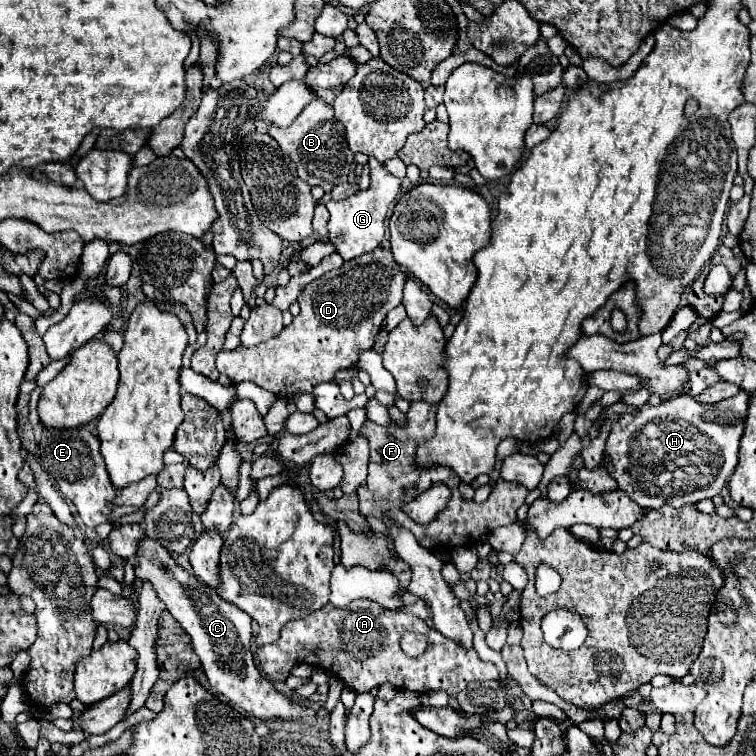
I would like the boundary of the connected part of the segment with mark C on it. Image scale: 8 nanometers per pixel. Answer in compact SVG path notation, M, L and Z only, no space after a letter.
M143 538L137 546L135 556L135 578L141 582L151 582L157 596L163 600L171 616L181 624L181 628L191 636L193 650L197 652L209 684L231 704L239 706L245 714L255 720L287 720L303 726L315 726L319 714L315 708L297 704L275 690L275 686L263 678L251 656L251 616L241 608L227 604L217 596L213 588L199 582L197 576L189 574L183 566L173 560L173 556L151 538Z

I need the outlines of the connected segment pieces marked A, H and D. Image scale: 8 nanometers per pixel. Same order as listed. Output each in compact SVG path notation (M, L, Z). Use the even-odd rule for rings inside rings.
M353 600L345 608L333 608L333 604L327 604L321 610L309 614L307 618L293 620L293 622L285 624L285 628L281 630L281 638L277 642L257 648L257 658L259 658L261 670L271 680L281 680L283 682L287 678L287 672L295 664L305 662L305 664L321 666L321 668L333 672L337 678L341 678L345 682L345 686L353 688L357 694L359 692L369 692L369 690L385 684L385 682L391 682L399 690L413 690L413 692L445 690L445 692L449 692L449 696L455 696L457 692L467 688L467 684L473 682L473 680L497 680L499 678L499 672L497 672L495 664L483 662L477 656L475 648L465 650L461 644L457 646L453 640L441 636L441 632L429 628L421 618L417 618L413 614L391 612L391 610L387 610L387 608L383 608L383 606L379 606L377 602L371 602L371 600ZM405 632L427 634L429 648L427 648L427 652L423 656L418 658L405 656L405 652L399 646L399 640L401 640L401 636Z
M741 390L737 396L721 400L717 404L703 404L689 394L679 394L665 404L637 406L635 414L621 414L621 418L613 422L603 452L607 458L605 470L617 482L617 488L645 510L663 508L663 504L683 508L693 506L705 498L713 498L721 492L737 466L739 438L743 432L747 404L749 394Z
M375 248L369 254L363 254L359 258L353 258L345 262L339 270L331 270L323 274L321 278L313 280L297 298L301 306L301 314L293 318L291 326L285 326L279 336L245 348L239 346L235 350L221 350L217 354L217 370L225 376L229 376L231 382L253 382L277 396L293 398L301 392L313 392L313 388L321 382L331 382L337 370L353 368L359 360L359 356L365 350L371 350L375 344L375 336L379 334L385 314L401 304L405 286L405 274L401 272L401 266L395 262L393 252L387 248Z

